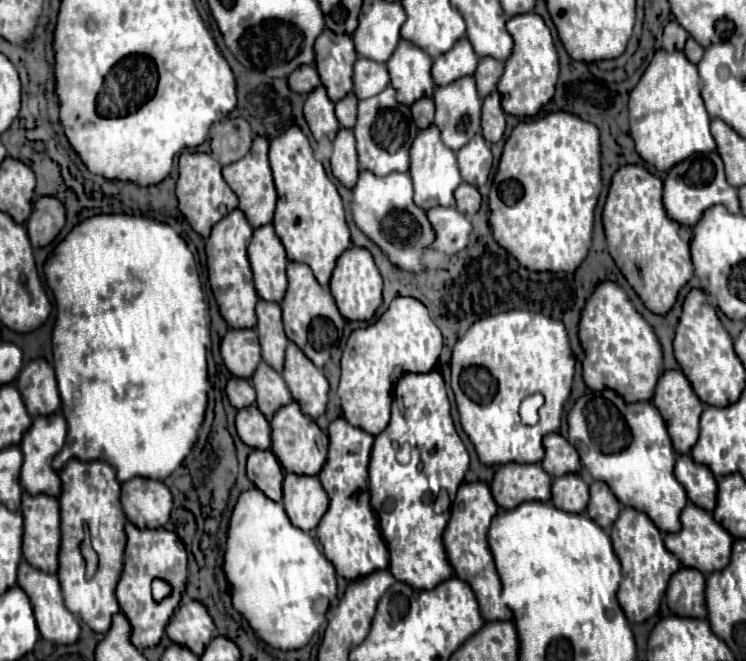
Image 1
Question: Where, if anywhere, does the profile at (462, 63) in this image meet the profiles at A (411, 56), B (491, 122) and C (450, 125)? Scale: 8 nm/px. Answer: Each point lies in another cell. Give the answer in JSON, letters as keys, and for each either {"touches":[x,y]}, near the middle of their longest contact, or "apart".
{"A":{"touches":[432,74]},"B":"apart","C":{"touches":[454,80]}}

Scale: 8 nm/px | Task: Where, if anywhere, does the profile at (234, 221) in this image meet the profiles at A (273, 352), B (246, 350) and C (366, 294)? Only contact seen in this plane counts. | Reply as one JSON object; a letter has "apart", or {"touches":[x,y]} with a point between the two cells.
{"A":{"touches":[256,314]},"B":{"touches":[242,328]},"C":"apart"}

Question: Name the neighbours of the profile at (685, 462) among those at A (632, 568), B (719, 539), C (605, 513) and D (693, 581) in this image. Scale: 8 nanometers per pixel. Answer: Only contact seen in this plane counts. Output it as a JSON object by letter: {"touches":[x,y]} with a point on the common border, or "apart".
{"A":"apart","B":{"touches":[699,506]},"C":"apart","D":"apart"}

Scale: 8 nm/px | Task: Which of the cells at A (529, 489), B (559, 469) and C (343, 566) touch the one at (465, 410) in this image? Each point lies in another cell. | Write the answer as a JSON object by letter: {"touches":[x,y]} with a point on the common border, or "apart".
{"A":{"touches":[518,462]},"B":{"touches":[542,444]},"C":"apart"}

